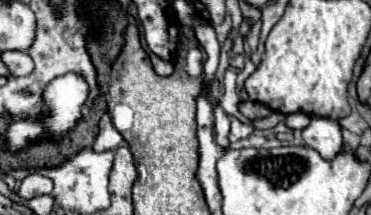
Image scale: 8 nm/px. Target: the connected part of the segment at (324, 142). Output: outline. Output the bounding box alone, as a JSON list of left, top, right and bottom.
[302,117,342,159]

